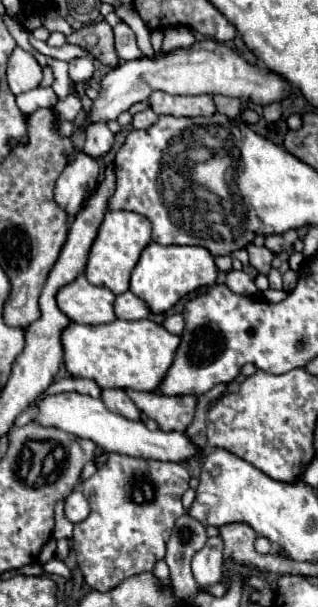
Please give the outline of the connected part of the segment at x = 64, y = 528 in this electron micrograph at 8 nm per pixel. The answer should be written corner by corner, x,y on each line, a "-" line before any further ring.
59,501
55,505
55,531
53,531
53,537
71,537
73,533
73,525
63,517
63,501

